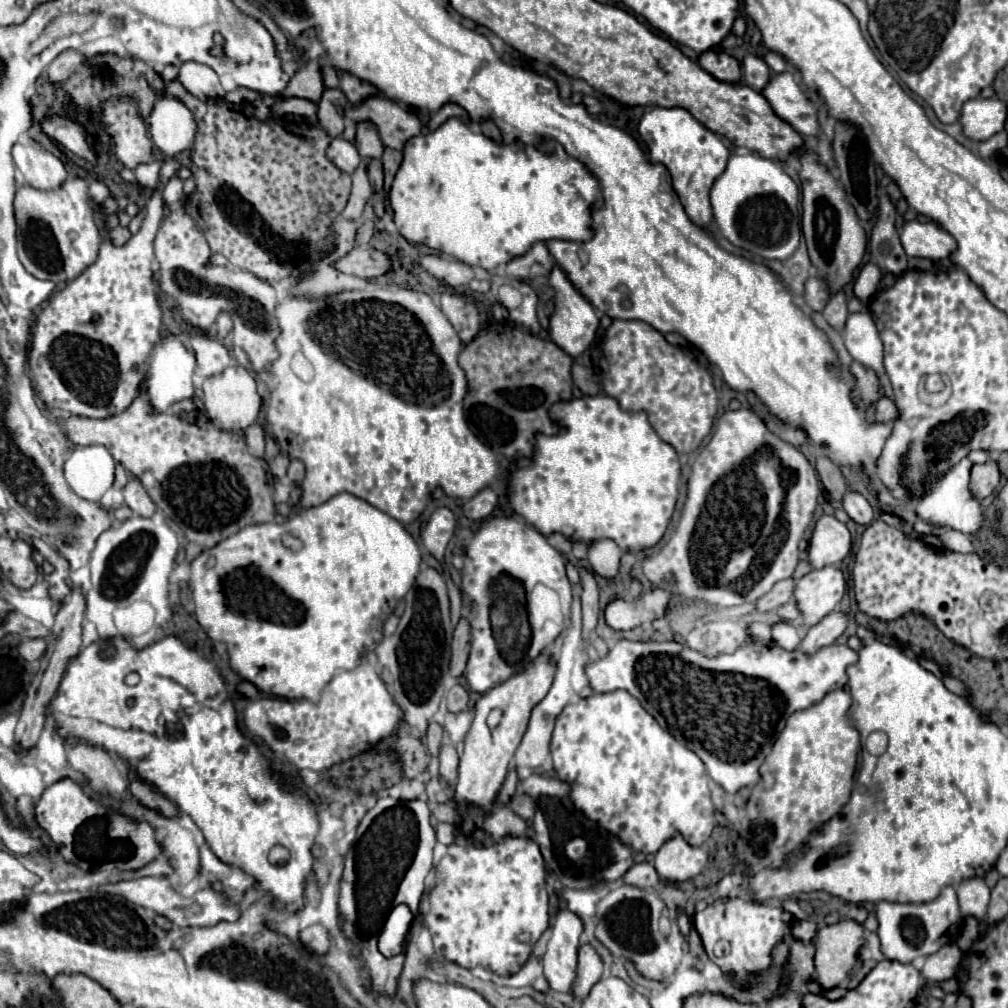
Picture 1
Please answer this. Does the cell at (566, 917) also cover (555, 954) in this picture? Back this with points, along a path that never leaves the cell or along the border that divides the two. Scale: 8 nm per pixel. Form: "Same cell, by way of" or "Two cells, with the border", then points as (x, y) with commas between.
Same cell, by way of (551, 952)

